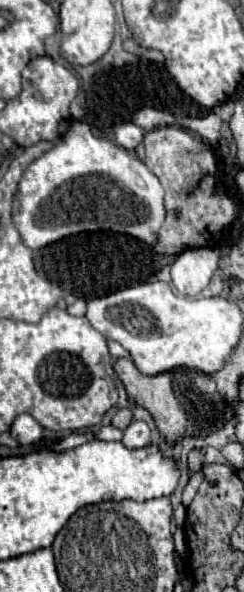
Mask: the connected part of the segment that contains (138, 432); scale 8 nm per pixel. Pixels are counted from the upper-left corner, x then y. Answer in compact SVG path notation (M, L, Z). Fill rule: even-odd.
M132 421L124 431L122 443L128 449L138 449L142 445L148 445L150 443L150 427L144 421Z

